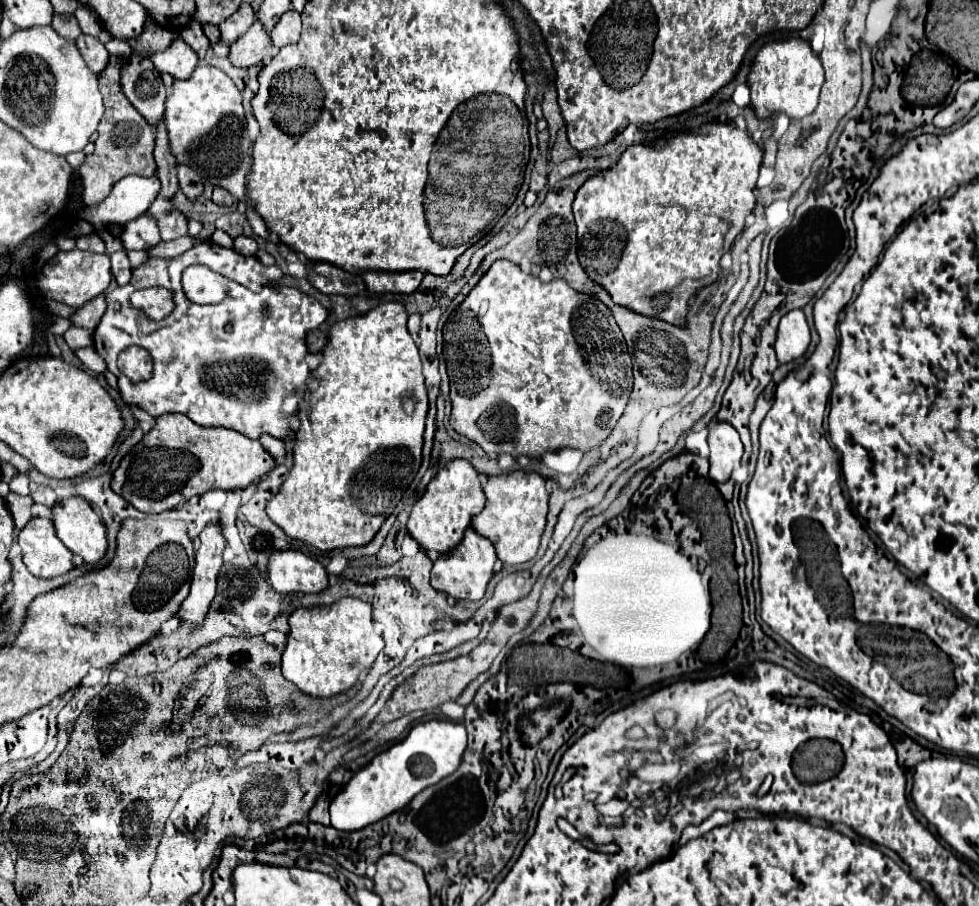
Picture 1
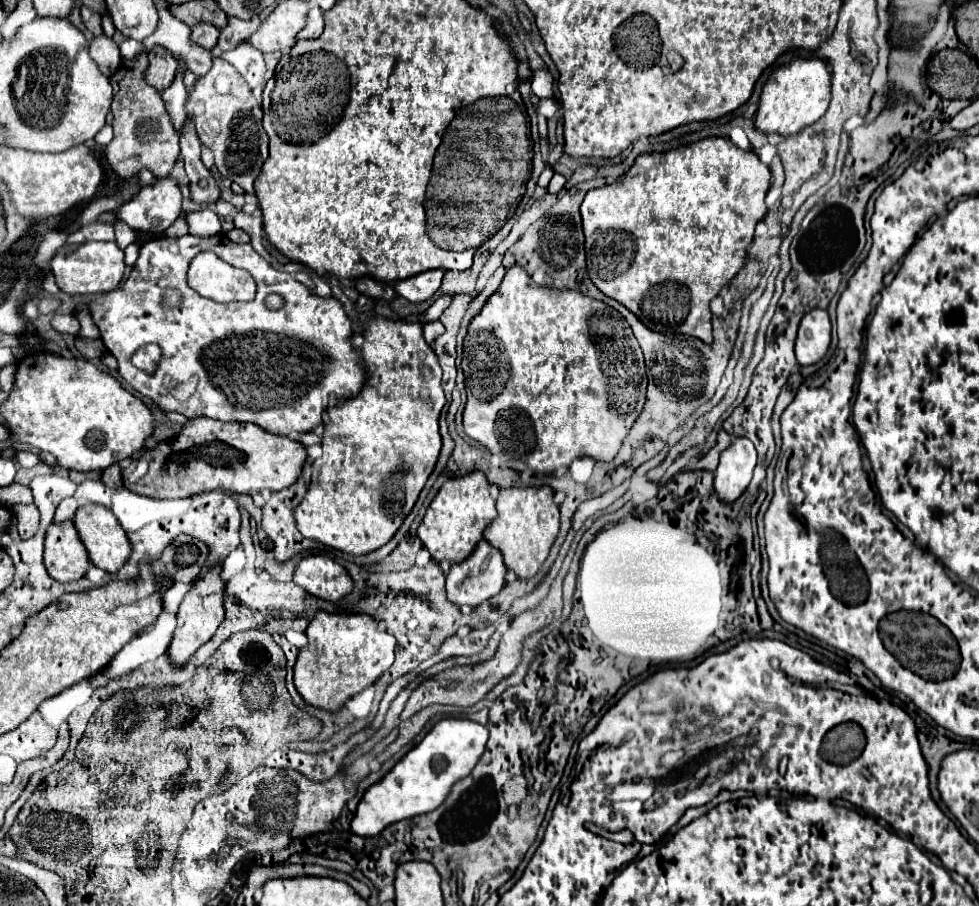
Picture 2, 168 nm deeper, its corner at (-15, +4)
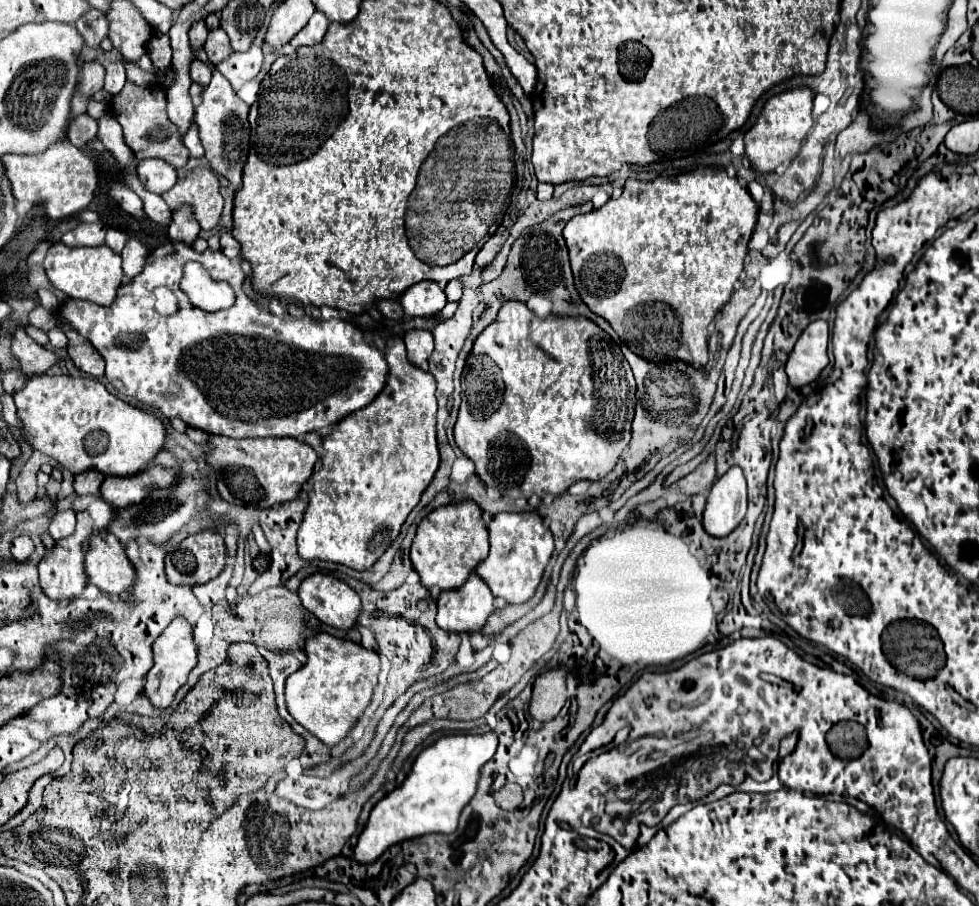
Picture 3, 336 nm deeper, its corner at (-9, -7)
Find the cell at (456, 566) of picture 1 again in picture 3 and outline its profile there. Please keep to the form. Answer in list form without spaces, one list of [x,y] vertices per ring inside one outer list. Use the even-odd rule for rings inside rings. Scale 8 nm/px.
[[[472,573],[460,589],[440,593],[436,623],[444,631],[476,633],[486,625],[492,611],[494,597],[488,585]]]

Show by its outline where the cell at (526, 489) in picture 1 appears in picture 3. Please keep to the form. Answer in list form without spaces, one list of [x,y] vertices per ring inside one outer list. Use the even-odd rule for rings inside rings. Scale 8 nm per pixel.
[[[498,513],[488,531],[490,555],[476,567],[476,575],[490,587],[494,597],[502,597],[510,605],[526,603],[534,595],[554,551],[550,529],[538,513]]]

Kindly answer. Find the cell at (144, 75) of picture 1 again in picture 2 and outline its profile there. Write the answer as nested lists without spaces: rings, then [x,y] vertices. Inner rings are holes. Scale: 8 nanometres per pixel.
[[[160,46],[148,52],[148,60],[150,60],[150,66],[146,70],[146,82],[158,92],[164,92],[174,82],[178,62],[166,48],[160,48]]]

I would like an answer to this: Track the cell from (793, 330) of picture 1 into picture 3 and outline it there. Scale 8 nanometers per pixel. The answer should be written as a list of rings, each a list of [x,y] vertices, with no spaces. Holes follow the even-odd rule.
[[[826,321],[810,323],[802,331],[786,363],[786,375],[794,389],[812,383],[822,373],[822,369],[828,365],[826,347],[828,347],[828,323]]]

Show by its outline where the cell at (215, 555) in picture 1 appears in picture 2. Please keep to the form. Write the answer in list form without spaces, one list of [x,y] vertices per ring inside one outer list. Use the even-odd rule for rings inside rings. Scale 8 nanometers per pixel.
[[[216,562],[210,566],[202,578],[198,578],[192,588],[186,592],[178,606],[178,626],[174,630],[174,640],[168,648],[168,654],[176,666],[182,666],[190,660],[190,656],[204,644],[208,642],[218,626],[224,622],[224,592],[226,592],[226,582],[222,580],[222,564]]]

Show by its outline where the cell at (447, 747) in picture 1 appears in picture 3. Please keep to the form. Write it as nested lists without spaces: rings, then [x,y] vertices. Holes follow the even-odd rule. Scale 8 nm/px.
[[[494,731],[482,735],[448,735],[420,751],[410,775],[400,787],[374,805],[368,825],[358,837],[354,859],[362,865],[374,863],[388,847],[428,833],[454,833],[458,817],[474,797],[480,769],[496,753],[498,737]]]

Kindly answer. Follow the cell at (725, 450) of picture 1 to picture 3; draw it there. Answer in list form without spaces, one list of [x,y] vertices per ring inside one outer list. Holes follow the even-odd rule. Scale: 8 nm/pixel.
[[[730,467],[710,489],[704,509],[704,529],[712,537],[730,535],[746,515],[746,479],[740,467]]]

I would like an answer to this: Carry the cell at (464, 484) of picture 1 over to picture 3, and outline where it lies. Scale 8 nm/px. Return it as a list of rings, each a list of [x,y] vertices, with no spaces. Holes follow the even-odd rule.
[[[474,501],[450,503],[434,509],[418,525],[410,559],[414,571],[420,575],[420,583],[426,589],[438,587],[440,591],[458,589],[466,583],[470,573],[488,557],[488,529],[482,521],[482,511]]]

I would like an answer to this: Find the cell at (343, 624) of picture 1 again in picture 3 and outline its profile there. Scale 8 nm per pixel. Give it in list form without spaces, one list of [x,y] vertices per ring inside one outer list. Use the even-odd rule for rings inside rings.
[[[328,633],[308,637],[308,663],[286,679],[286,707],[290,715],[308,729],[324,745],[338,745],[350,729],[360,721],[364,709],[370,705],[380,673],[380,657],[352,641],[336,639]]]

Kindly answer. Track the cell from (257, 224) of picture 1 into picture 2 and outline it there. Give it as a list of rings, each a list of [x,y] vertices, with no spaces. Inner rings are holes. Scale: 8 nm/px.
[[[214,58],[210,72],[198,78],[194,90],[188,94],[186,116],[192,118],[200,142],[212,150],[222,178],[228,178],[240,184],[244,192],[254,194],[252,184],[268,156],[268,136],[262,128],[262,108],[232,64]]]

